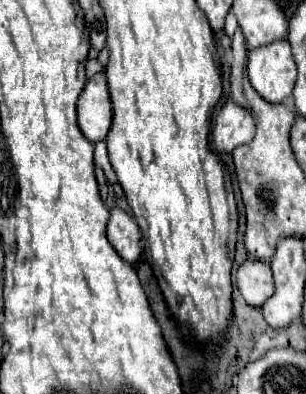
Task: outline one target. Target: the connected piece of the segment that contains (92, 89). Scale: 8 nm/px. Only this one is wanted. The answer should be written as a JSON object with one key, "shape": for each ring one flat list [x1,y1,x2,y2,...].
{"shape":[[98,72,88,78,78,98,78,126,92,144,104,140,112,124,112,104,106,88,106,74]]}

